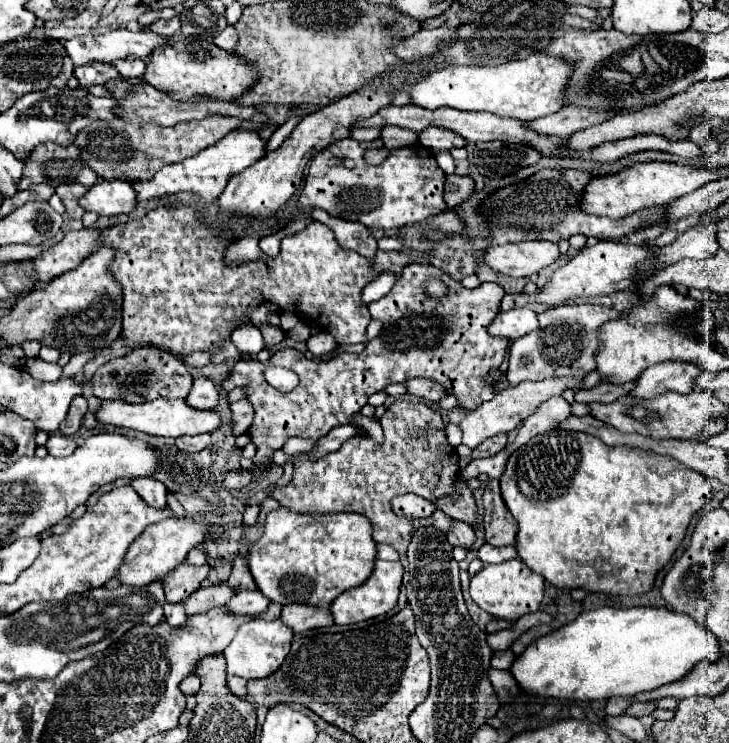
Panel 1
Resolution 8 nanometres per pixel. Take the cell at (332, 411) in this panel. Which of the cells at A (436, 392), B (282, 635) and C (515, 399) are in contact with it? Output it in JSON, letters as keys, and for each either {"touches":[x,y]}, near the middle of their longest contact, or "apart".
{"A":{"touches":[430,379]},"B":"apart","C":{"touches":[484,401]}}

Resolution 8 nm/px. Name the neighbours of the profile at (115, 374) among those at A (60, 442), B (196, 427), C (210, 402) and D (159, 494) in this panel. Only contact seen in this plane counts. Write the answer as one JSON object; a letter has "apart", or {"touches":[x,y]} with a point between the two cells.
{"A":"apart","B":{"touches":[143,401]},"C":{"touches":[190,388]},"D":"apart"}

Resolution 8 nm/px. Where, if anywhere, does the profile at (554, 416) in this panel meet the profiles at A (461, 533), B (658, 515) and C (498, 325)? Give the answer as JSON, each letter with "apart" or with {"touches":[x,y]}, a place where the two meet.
{"A":"apart","B":{"touches":[536,434]},"C":"apart"}

